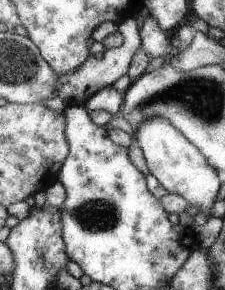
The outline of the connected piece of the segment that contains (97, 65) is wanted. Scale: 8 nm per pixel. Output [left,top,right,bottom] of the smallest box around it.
[52,17,140,106]

